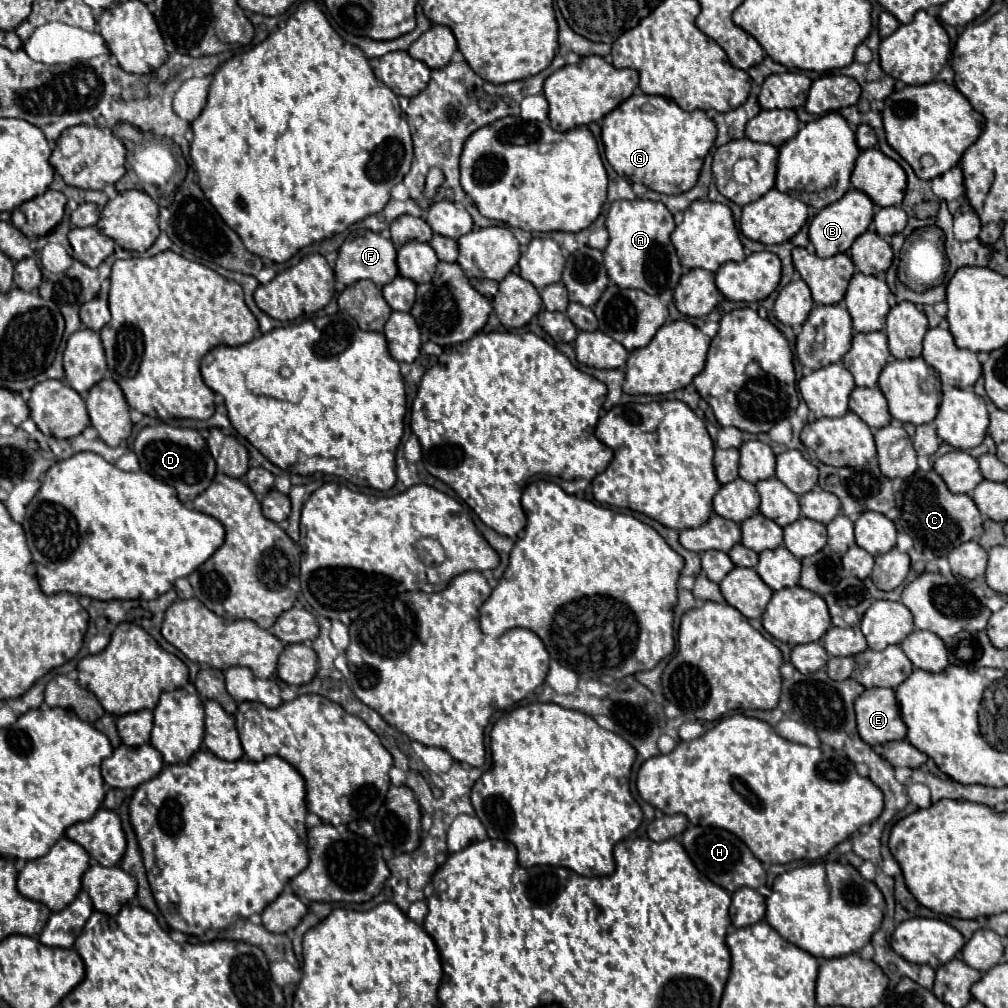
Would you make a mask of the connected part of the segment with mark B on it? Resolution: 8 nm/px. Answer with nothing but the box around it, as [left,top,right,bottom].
[808,188,874,258]

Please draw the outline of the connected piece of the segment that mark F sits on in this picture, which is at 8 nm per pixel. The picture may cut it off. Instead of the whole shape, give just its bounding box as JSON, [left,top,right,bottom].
[334,230,398,286]

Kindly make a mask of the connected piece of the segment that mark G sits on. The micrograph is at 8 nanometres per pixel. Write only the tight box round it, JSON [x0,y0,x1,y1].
[602,94,716,194]

